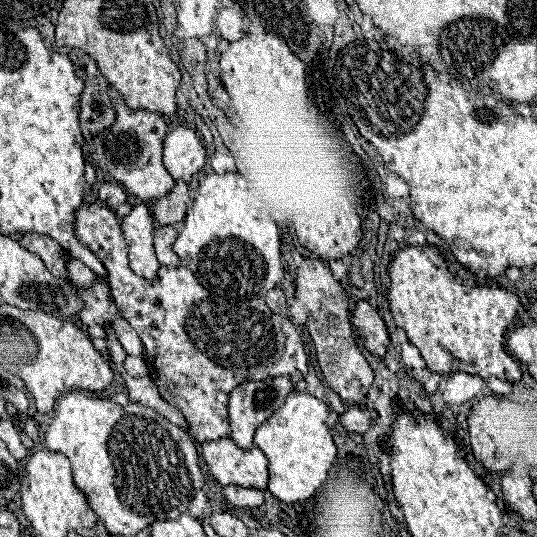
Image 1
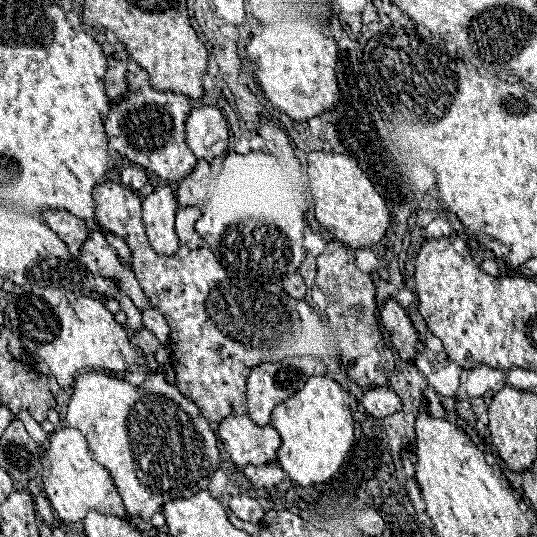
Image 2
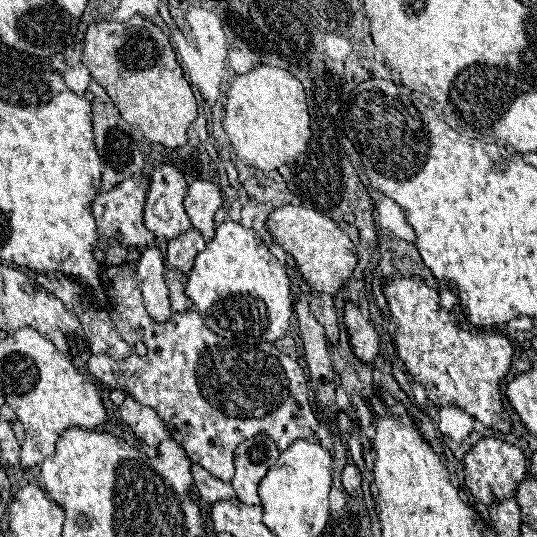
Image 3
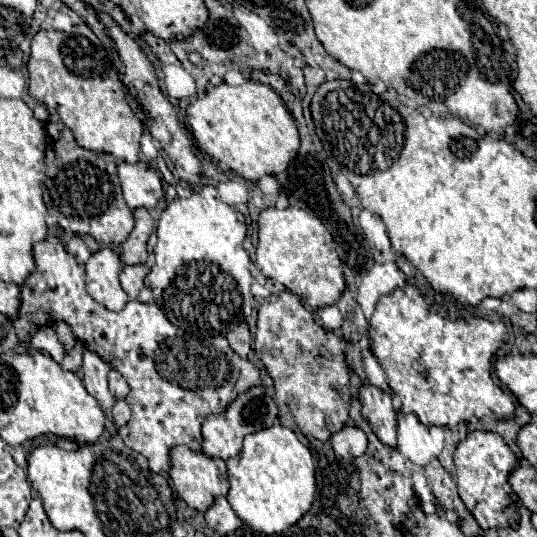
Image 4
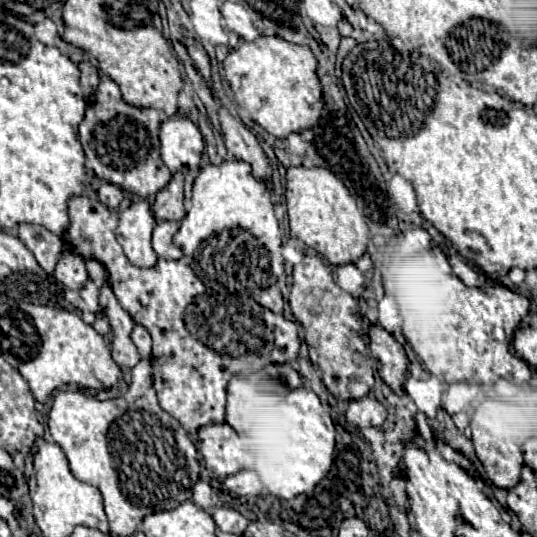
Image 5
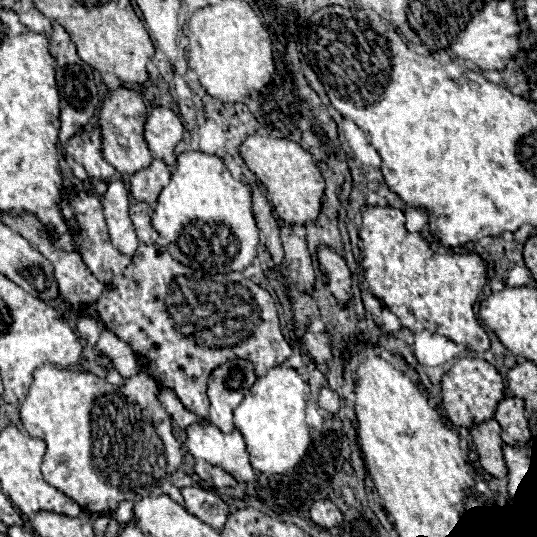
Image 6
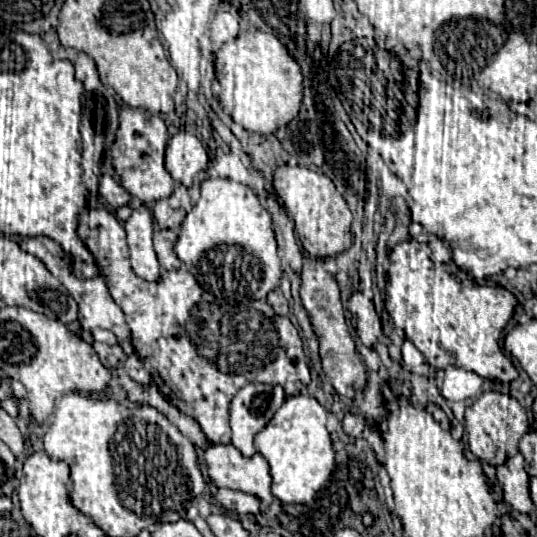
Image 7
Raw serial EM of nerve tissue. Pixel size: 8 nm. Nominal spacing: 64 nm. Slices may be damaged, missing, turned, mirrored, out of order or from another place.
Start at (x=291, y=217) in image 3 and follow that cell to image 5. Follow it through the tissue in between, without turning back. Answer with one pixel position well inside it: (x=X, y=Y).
(x=322, y=212)

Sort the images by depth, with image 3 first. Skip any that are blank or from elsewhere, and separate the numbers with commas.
3, 6, 7, 1, 2, 5, 4

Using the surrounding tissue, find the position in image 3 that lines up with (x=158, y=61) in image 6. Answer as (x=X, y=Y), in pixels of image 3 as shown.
(x=201, y=126)

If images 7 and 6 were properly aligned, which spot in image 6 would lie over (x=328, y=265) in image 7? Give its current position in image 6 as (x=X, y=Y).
(x=305, y=234)

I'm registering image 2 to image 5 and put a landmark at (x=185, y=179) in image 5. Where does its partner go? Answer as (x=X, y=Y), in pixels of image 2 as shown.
(x=209, y=163)

